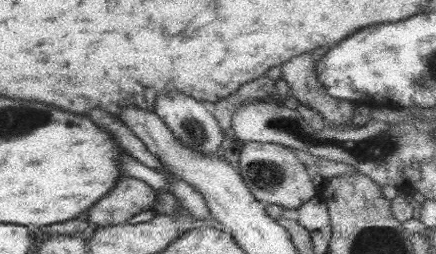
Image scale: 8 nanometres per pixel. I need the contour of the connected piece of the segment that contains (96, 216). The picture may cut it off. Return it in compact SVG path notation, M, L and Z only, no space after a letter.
M119 176L119 182L87 208L86 221L91 227L120 225L138 212L155 207L155 191L142 180Z

